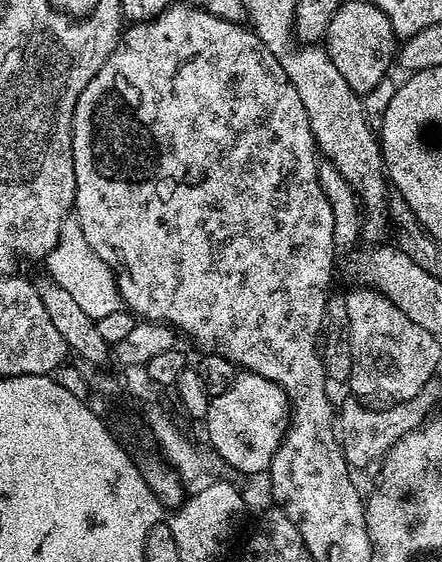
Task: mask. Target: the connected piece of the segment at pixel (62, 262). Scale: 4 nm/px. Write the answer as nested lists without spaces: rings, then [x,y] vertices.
[[[76,217],[63,221],[61,236],[55,249],[47,257],[49,263],[48,278],[71,293],[72,300],[89,314],[93,320],[107,317],[107,313],[122,310],[121,295],[117,292],[117,279],[113,276],[114,268],[95,253],[83,233],[81,223]]]

